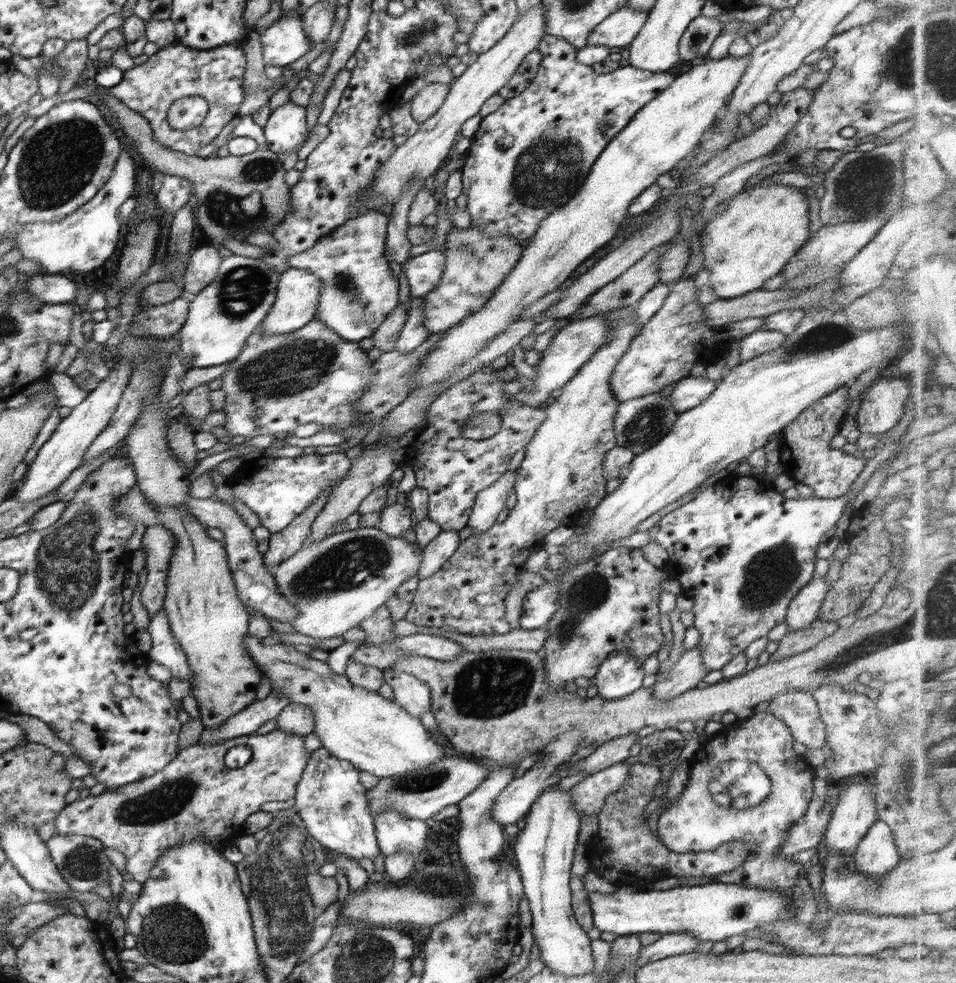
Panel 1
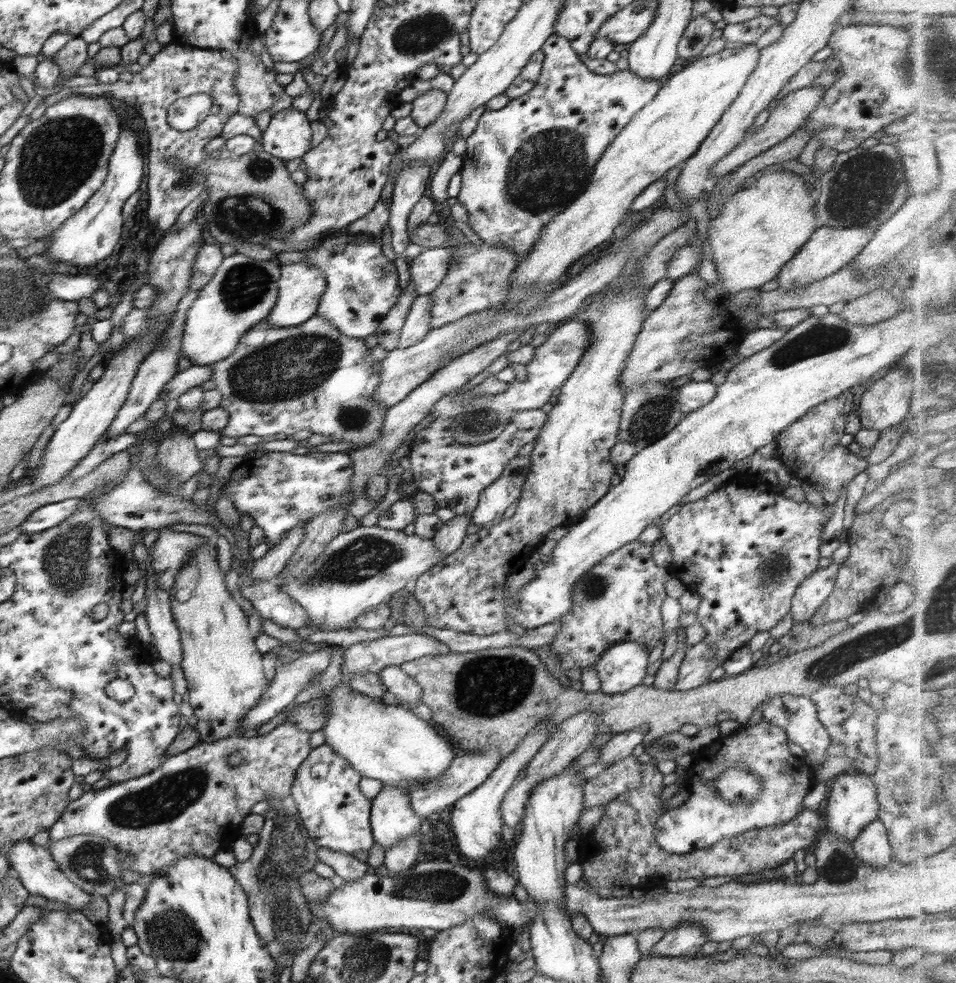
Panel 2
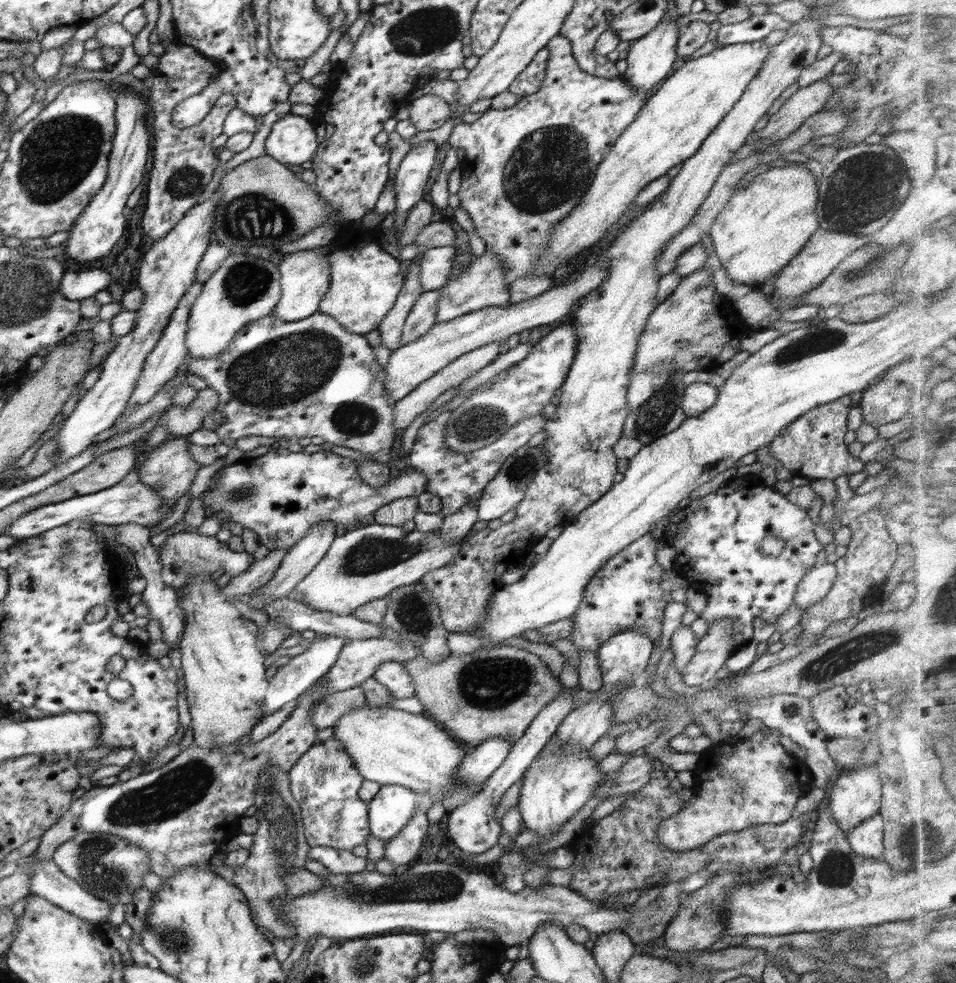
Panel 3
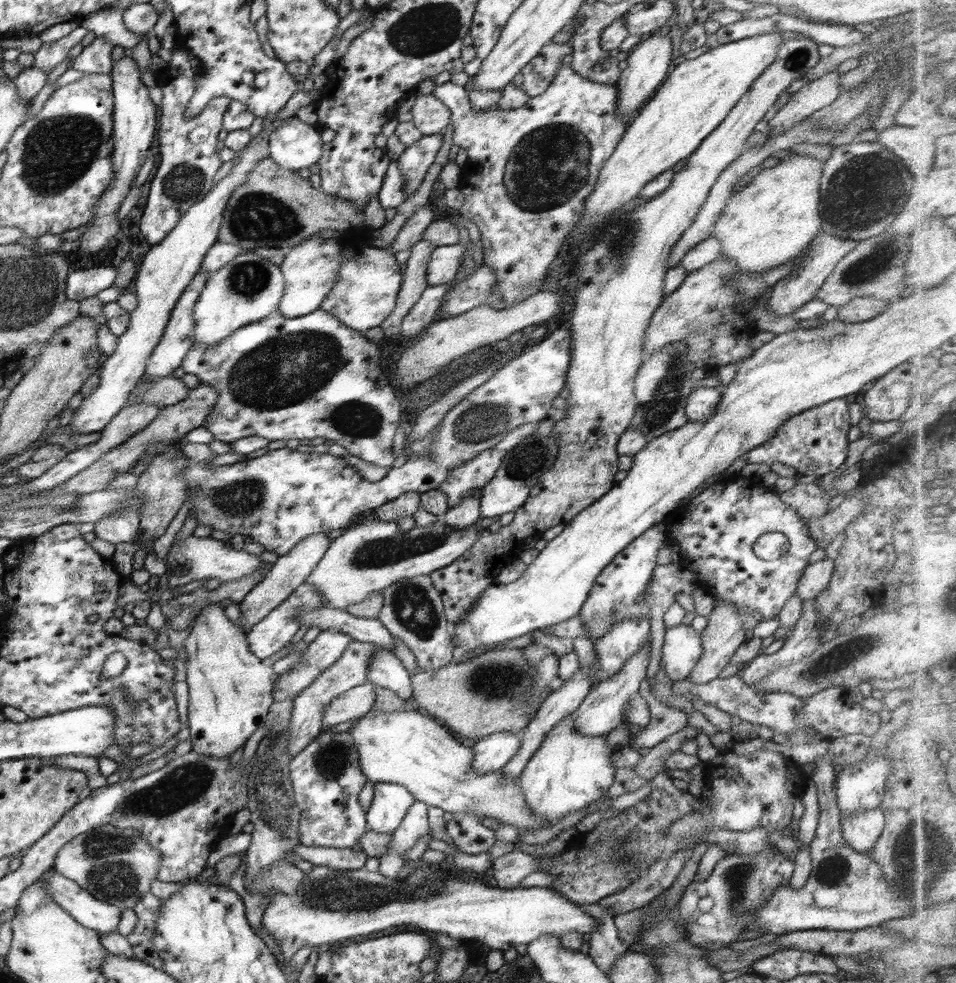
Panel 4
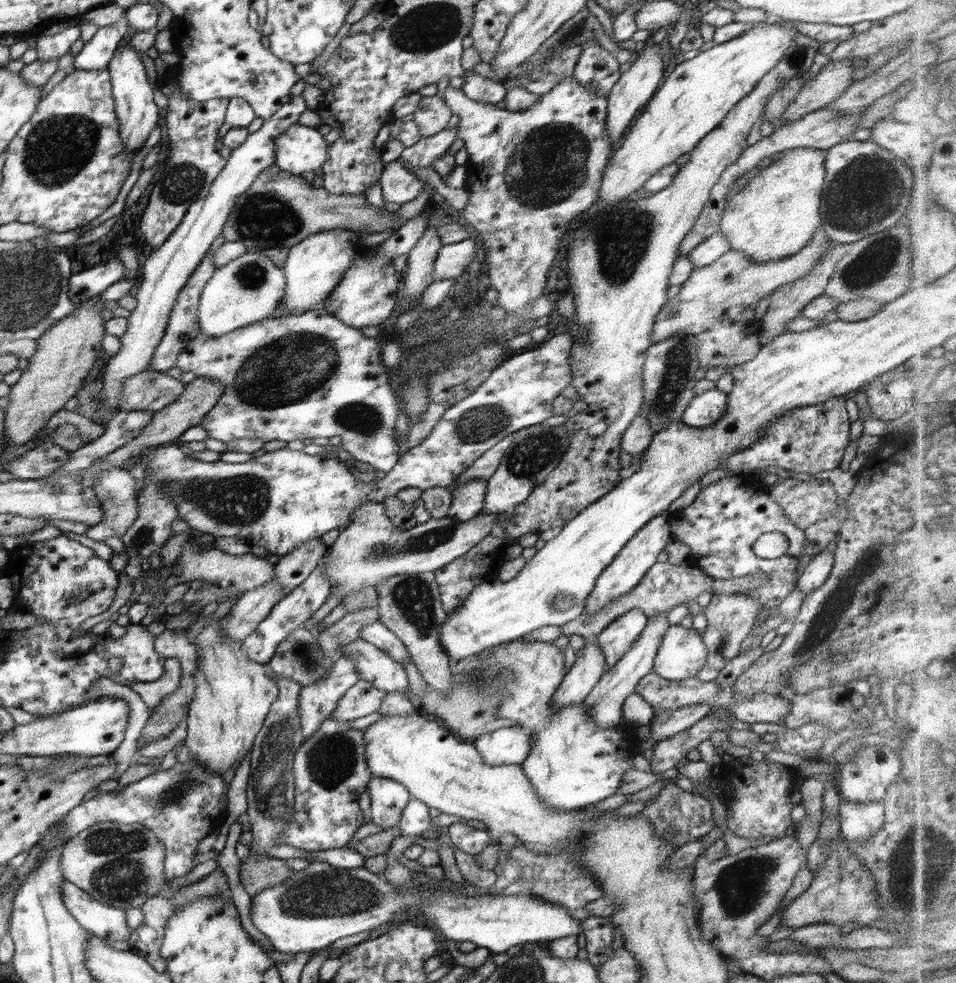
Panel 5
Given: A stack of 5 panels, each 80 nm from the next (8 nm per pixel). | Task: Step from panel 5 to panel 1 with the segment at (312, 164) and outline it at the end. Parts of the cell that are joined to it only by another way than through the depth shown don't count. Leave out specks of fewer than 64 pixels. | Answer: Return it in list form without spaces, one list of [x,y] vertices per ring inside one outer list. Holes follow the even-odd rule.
[[[289,100],[272,110],[266,125],[263,127],[265,146],[276,154],[299,150],[306,142],[308,126],[306,125],[307,107],[298,106]]]

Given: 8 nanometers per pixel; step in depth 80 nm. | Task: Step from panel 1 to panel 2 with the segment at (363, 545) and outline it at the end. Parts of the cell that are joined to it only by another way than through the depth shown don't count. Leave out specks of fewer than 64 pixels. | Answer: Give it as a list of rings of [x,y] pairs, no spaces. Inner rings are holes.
[[[360,524],[359,527],[351,531],[342,532],[336,535],[332,539],[332,542],[328,543],[328,546],[324,549],[324,552],[321,552],[319,557],[316,560],[310,562],[304,570],[298,573],[298,575],[296,575],[296,573],[290,573],[290,570],[287,570],[286,565],[281,573],[278,574],[277,578],[280,578],[285,582],[282,586],[282,590],[288,594],[288,596],[291,596],[308,613],[308,616],[311,618],[311,624],[309,624],[310,628],[315,629],[316,632],[318,630],[333,631],[344,629],[348,623],[354,623],[356,617],[359,617],[360,614],[364,614],[367,610],[373,609],[381,602],[388,601],[395,592],[404,590],[404,588],[412,591],[415,587],[416,579],[420,578],[421,574],[424,574],[427,570],[430,570],[430,568],[432,568],[435,564],[438,564],[438,562],[440,562],[443,557],[444,556],[441,555],[441,552],[438,550],[438,547],[435,545],[435,542],[432,539],[418,536],[416,533],[409,536],[408,534],[404,533],[403,530],[385,529],[378,525],[366,527]]]

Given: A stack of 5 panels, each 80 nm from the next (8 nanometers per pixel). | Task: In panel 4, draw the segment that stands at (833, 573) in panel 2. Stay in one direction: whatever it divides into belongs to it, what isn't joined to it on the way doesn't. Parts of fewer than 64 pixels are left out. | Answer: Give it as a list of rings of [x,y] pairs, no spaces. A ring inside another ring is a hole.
[[[824,558],[809,564],[802,573],[795,594],[802,600],[810,600],[825,589],[833,575],[833,560]]]

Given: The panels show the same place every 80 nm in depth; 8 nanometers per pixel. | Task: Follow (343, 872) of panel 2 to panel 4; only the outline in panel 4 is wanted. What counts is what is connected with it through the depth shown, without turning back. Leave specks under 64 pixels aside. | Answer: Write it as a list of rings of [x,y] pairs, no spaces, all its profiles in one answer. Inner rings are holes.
[[[294,846],[293,854],[316,866],[327,866],[334,870],[358,870],[367,860],[364,851],[353,848],[322,848],[321,846]]]

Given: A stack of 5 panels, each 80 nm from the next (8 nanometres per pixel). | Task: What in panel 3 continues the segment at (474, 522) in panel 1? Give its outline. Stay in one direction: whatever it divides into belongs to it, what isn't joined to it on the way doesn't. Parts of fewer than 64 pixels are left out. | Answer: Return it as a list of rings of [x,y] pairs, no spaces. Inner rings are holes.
[[[520,446],[508,457],[501,466],[500,472],[496,474],[496,478],[485,486],[482,496],[477,500],[477,515],[479,520],[490,521],[494,518],[500,518],[506,514],[508,510],[514,510],[525,497],[528,483],[532,481],[534,475],[540,469],[546,466],[548,455],[545,453],[544,447],[538,446]]]

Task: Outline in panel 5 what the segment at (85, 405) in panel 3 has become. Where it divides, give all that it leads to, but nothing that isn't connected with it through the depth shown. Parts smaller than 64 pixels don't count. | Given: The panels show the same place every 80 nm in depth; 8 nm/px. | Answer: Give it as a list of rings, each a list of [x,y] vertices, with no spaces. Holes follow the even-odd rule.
[[[302,95],[293,98],[288,104],[280,106],[270,118],[265,119],[262,126],[249,134],[240,146],[231,149],[227,163],[212,182],[206,196],[188,208],[174,233],[148,256],[142,266],[142,276],[138,277],[140,283],[136,290],[137,305],[127,318],[127,330],[120,338],[120,350],[113,357],[107,357],[100,377],[104,392],[103,404],[97,415],[103,415],[109,408],[117,407],[127,378],[149,369],[153,354],[165,334],[178,293],[184,288],[192,272],[202,264],[202,258],[211,250],[216,238],[222,235],[222,229],[234,210],[236,199],[248,191],[264,170],[275,164],[276,139],[288,128],[298,124],[300,115],[306,109],[306,101]]]

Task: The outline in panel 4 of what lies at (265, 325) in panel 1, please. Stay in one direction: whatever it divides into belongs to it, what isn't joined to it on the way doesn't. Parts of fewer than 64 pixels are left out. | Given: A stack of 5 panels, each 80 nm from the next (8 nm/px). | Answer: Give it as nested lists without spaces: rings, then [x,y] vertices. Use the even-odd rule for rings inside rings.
[[[312,238],[286,250],[284,261],[280,264],[285,289],[278,312],[286,318],[298,318],[321,308],[337,281],[340,263],[344,261],[342,247],[338,239]]]

